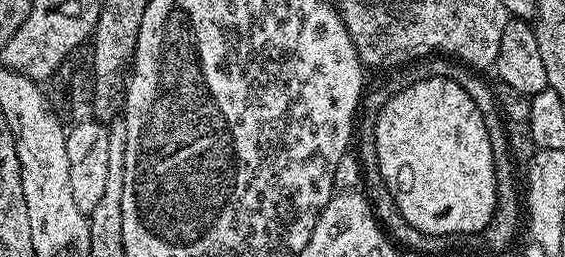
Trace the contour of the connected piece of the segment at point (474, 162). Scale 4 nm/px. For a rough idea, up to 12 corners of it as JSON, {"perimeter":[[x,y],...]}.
{"perimeter":[[432,76],[377,115],[381,181],[415,230],[488,229],[483,114]]}

